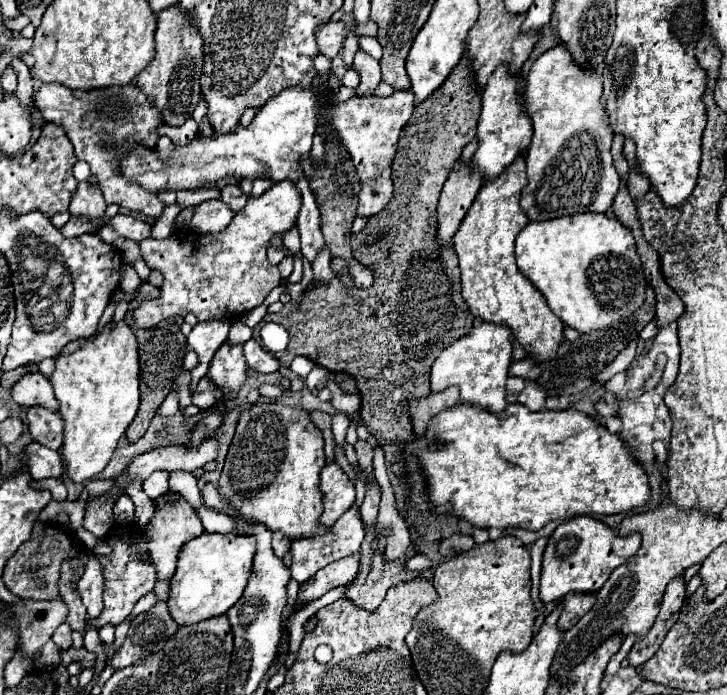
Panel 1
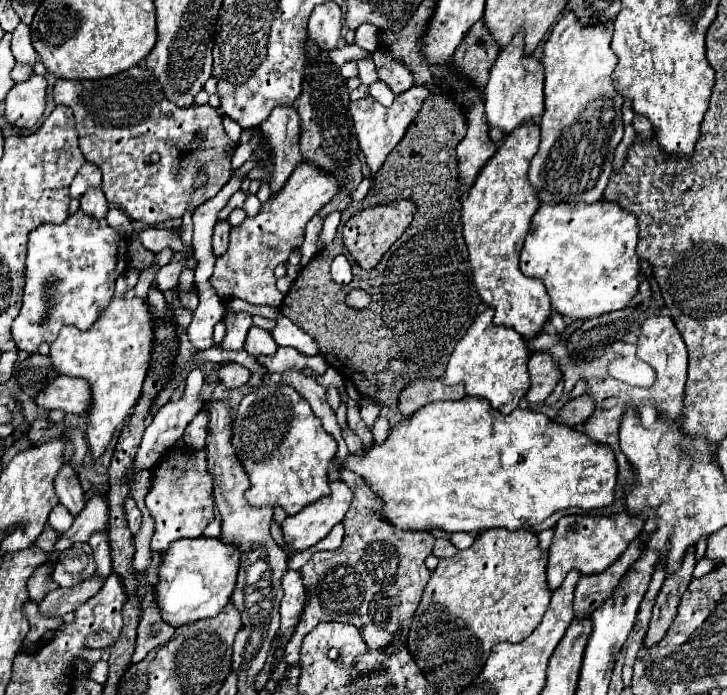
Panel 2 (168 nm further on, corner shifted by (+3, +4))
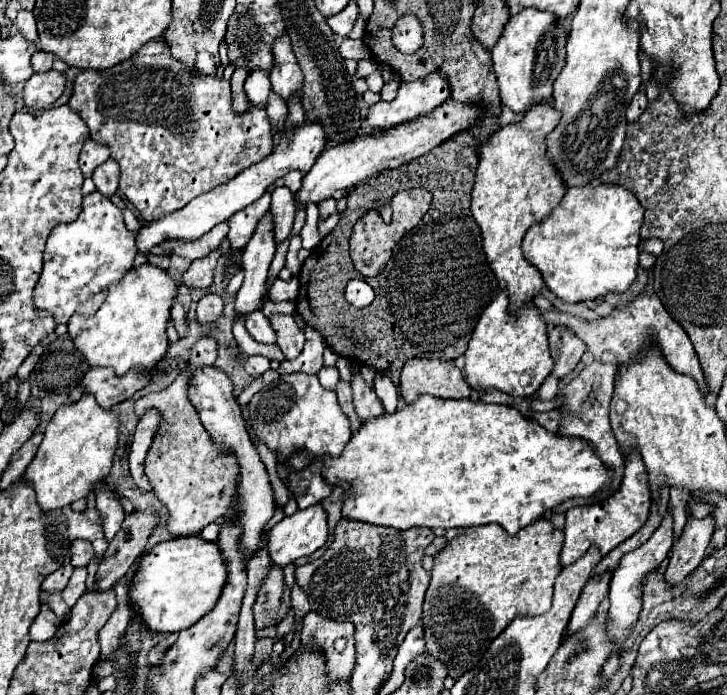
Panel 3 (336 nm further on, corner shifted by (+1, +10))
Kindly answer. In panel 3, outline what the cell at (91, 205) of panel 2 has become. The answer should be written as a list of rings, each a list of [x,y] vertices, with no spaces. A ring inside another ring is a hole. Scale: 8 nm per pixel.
[[[111,158],[107,162],[103,162],[103,166],[99,166],[95,172],[93,172],[93,182],[95,182],[95,188],[105,196],[105,198],[111,198],[117,190],[117,180],[119,180],[119,166],[117,162],[113,162]]]

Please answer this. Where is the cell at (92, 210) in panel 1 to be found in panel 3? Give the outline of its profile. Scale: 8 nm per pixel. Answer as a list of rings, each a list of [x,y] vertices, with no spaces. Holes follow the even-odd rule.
[[[87,140],[83,150],[81,150],[81,156],[79,156],[79,166],[81,166],[81,172],[83,172],[83,178],[91,178],[93,170],[97,166],[101,166],[103,162],[109,160],[109,150],[107,146],[103,144],[97,144],[93,140]]]

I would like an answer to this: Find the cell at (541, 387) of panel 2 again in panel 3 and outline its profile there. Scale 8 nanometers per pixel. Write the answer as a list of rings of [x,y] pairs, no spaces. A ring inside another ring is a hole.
[[[557,326],[549,332],[549,352],[553,358],[551,376],[563,378],[579,364],[585,344],[569,328]]]

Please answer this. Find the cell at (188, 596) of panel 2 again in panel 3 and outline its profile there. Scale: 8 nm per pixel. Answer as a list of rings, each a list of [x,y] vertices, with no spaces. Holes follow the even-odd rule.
[[[183,536],[173,538],[167,542],[157,544],[151,552],[147,552],[135,572],[135,578],[129,586],[129,598],[135,604],[135,610],[139,610],[139,616],[143,618],[143,624],[157,632],[179,632],[183,628],[189,628],[199,618],[203,618],[207,612],[215,608],[215,602],[219,602],[219,594],[223,592],[223,586],[227,582],[227,560],[223,558],[223,552],[217,542],[207,542],[199,536]]]

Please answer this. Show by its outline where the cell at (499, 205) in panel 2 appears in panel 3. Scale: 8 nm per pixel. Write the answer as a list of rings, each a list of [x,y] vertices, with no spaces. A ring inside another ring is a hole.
[[[535,104],[527,110],[527,114],[523,116],[521,122],[495,130],[491,134],[487,146],[483,144],[479,150],[479,168],[477,168],[475,186],[473,186],[473,194],[471,194],[471,214],[481,228],[487,264],[491,266],[495,280],[499,282],[499,288],[503,288],[509,294],[509,312],[517,312],[519,308],[529,304],[543,288],[543,278],[541,278],[539,270],[535,266],[527,264],[527,260],[521,254],[521,242],[523,242],[525,232],[533,224],[539,224],[561,202],[561,198],[567,190],[567,188],[563,188],[563,182],[559,180],[553,164],[545,160],[545,136],[557,126],[559,118],[561,118],[561,114],[555,112],[551,104]]]

